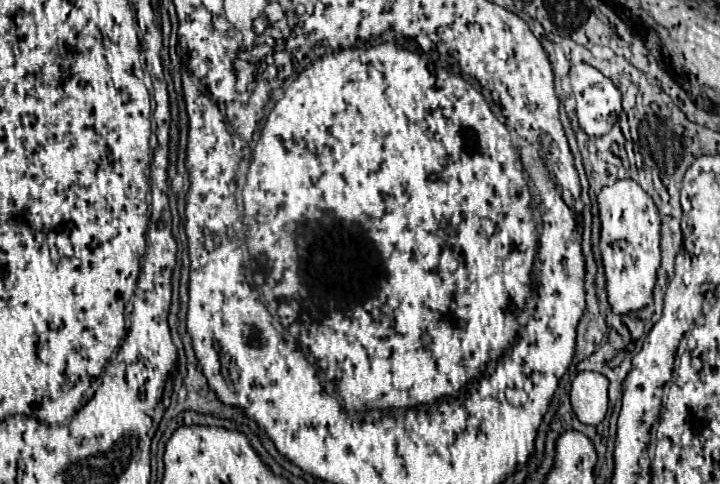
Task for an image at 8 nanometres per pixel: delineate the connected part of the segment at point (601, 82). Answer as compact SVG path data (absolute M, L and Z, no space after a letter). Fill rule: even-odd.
M586 62L574 64L570 68L570 82L572 82L572 92L576 98L576 114L582 130L588 136L604 136L606 132L610 132L610 128L618 120L618 114L622 112L620 90L612 84L610 78L606 78L600 70L596 70Z

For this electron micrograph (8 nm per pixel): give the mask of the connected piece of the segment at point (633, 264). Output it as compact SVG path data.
M626 178L602 188L600 196L602 238L600 250L606 270L608 302L616 314L640 310L652 302L656 270L660 268L660 214L638 182Z

